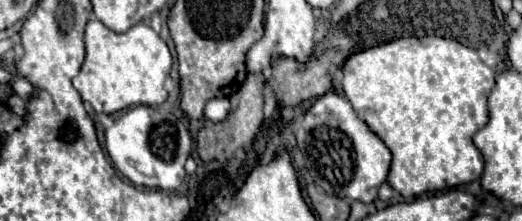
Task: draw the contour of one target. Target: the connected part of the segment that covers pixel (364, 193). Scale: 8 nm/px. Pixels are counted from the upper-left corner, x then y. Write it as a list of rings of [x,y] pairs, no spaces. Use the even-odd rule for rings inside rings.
[[[336,93],[322,95],[304,115],[296,131],[298,149],[306,159],[306,169],[316,185],[328,195],[372,203],[378,187],[386,181],[392,155],[384,141],[354,113],[348,99]]]

